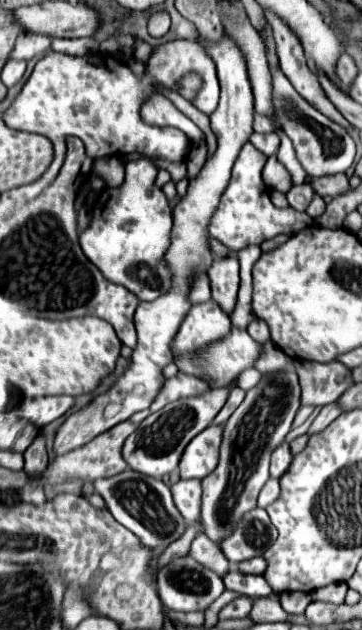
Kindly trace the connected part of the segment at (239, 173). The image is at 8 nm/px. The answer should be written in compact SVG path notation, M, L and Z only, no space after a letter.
M247 143L241 151L241 155L235 161L231 183L227 185L221 203L217 207L217 213L213 215L213 223L209 225L209 233L213 239L221 241L227 249L237 251L247 245L259 245L279 233L295 235L297 231L313 225L313 219L307 213L295 211L295 209L277 209L273 207L267 187L263 183L261 171L267 163L267 155L263 155L259 149L255 149L251 143Z

